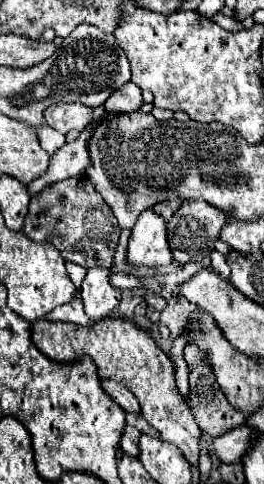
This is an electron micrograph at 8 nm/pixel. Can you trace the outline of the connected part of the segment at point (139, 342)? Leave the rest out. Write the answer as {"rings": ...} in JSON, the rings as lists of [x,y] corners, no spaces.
{"rings":[[[105,317],[91,325],[39,319],[33,321],[31,327],[35,347],[39,347],[43,355],[55,361],[77,361],[79,357],[89,355],[97,365],[99,377],[119,381],[127,389],[131,389],[141,405],[141,417],[161,433],[163,441],[177,445],[183,451],[185,459],[197,465],[201,431],[191,415],[191,409],[185,405],[175,385],[173,361],[169,359],[167,353],[159,349],[159,345],[151,339],[147,331],[137,327],[131,319],[123,317]]]}

